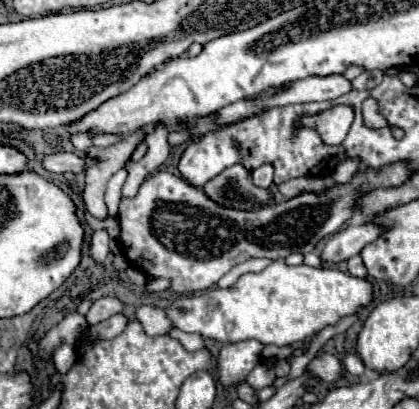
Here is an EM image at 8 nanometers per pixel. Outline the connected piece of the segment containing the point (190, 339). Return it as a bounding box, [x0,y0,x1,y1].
[169,328,205,350]

